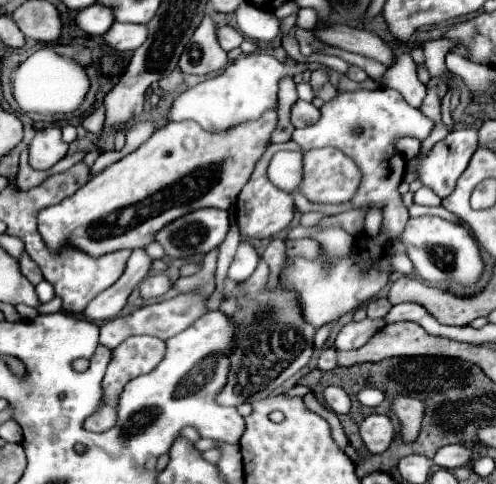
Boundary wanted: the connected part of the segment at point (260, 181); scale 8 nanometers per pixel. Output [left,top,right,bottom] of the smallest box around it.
[237,143,299,239]

